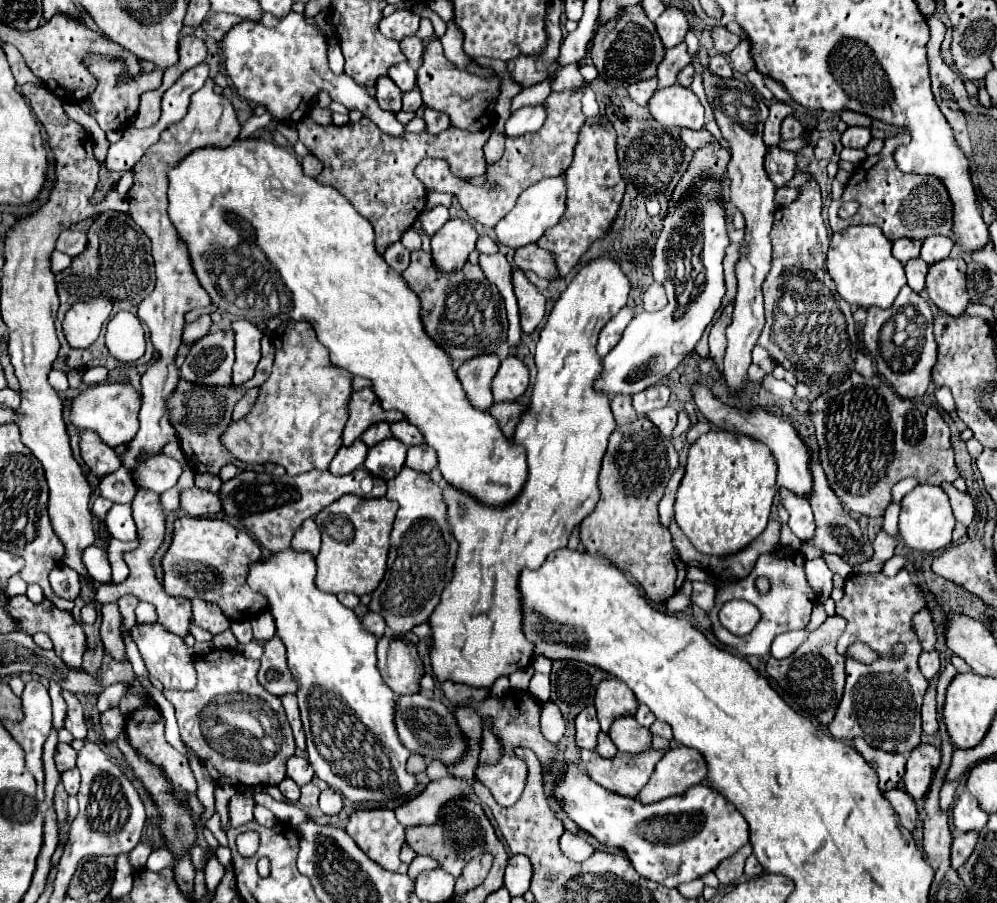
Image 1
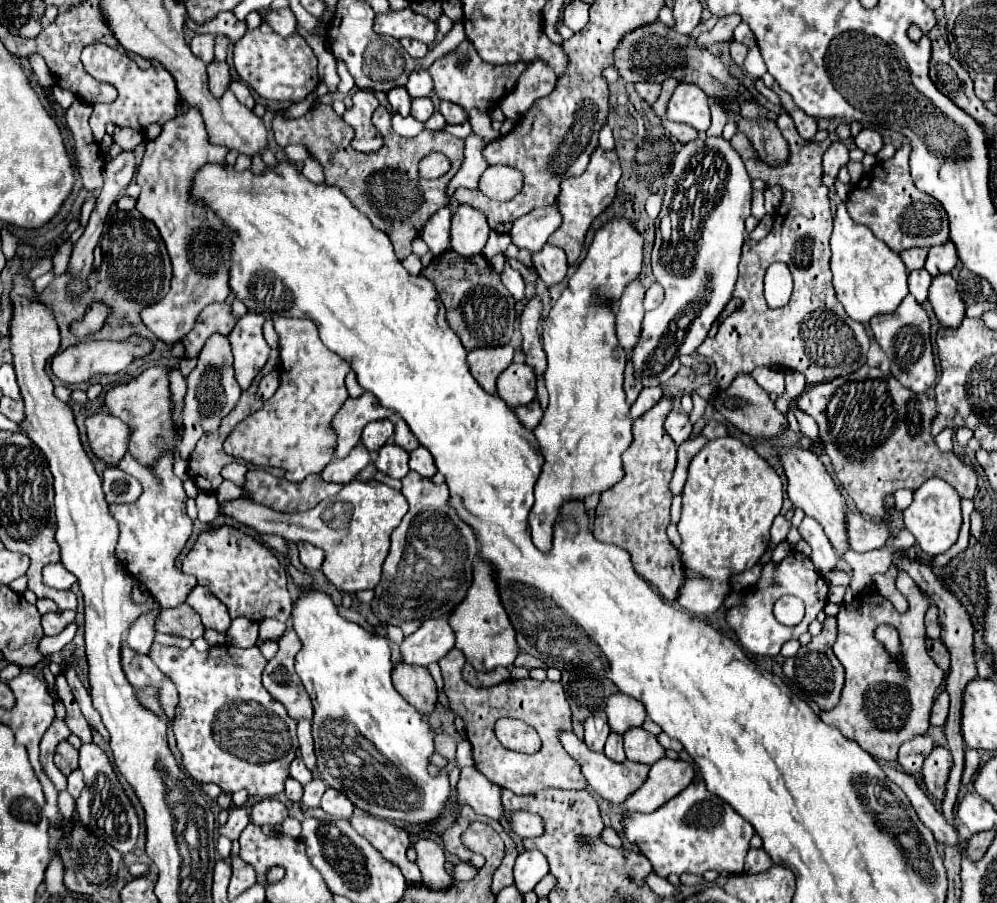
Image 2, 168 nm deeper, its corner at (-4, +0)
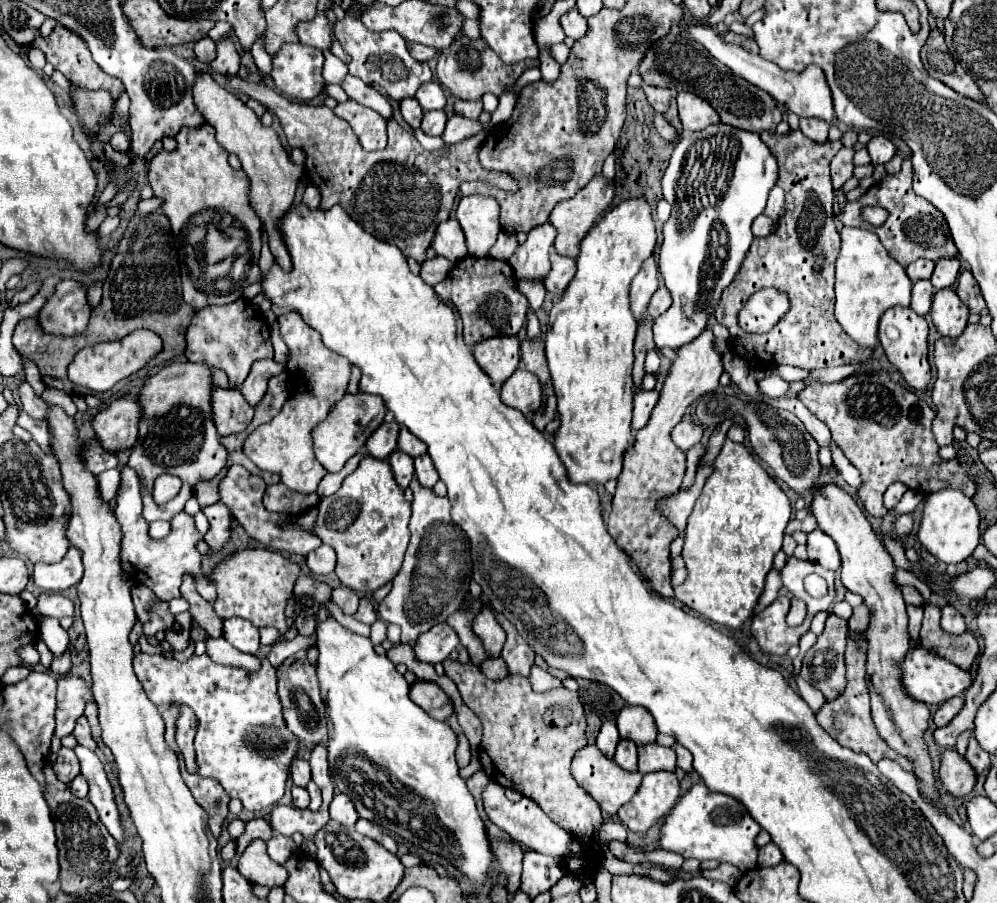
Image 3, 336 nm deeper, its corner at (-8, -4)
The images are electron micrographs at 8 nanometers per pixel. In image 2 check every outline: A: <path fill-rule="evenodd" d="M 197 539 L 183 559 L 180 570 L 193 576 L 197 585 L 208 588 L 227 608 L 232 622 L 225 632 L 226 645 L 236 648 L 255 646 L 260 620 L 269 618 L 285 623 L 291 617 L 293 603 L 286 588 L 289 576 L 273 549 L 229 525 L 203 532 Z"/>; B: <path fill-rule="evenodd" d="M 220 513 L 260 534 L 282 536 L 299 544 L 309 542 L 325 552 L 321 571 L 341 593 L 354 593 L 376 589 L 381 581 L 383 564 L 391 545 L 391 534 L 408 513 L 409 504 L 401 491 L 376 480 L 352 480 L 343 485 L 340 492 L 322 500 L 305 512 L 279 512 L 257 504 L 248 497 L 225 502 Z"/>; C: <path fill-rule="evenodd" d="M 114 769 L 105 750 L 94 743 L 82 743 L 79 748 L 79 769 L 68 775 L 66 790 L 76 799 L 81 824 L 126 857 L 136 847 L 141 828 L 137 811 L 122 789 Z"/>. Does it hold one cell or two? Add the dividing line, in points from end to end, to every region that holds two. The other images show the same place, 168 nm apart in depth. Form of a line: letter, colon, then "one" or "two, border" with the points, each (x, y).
A: two, border (232, 619), (244, 616), (253, 619), (257, 623)
B: one
C: two, border (78, 769), (82, 772), (84, 784), (76, 799)

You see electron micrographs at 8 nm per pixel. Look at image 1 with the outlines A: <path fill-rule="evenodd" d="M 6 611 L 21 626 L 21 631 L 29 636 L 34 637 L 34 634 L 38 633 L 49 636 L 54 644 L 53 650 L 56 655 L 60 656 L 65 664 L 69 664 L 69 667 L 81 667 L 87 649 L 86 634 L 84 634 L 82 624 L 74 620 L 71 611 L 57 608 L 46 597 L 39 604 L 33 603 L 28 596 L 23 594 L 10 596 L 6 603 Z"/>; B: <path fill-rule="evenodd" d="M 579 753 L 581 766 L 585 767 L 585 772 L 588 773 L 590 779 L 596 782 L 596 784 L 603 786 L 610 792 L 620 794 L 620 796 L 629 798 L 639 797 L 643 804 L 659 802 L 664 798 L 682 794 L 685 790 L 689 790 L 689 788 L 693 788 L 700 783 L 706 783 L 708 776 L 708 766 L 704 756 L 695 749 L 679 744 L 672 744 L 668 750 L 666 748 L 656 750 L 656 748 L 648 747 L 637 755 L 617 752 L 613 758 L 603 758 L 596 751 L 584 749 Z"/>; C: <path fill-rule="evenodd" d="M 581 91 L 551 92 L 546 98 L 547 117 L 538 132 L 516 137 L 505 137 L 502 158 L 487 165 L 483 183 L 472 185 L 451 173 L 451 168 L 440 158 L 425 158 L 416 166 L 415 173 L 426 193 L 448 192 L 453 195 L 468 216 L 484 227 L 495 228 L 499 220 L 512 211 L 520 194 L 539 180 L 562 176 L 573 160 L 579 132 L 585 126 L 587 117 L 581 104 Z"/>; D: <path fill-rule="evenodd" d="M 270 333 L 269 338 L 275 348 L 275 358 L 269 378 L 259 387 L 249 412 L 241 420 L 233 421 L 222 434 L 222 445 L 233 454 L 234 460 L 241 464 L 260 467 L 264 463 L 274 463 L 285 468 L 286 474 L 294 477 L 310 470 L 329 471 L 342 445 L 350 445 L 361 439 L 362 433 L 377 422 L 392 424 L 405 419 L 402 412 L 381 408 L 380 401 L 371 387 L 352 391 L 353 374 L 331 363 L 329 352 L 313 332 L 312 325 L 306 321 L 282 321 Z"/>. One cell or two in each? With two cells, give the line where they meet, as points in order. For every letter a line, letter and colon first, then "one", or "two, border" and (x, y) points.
A: one
B: two, border (667, 750), (653, 767), (651, 775), (637, 794), (638, 796)
C: one
D: two, border (353, 392), (348, 400), (348, 416), (341, 435), (343, 444)

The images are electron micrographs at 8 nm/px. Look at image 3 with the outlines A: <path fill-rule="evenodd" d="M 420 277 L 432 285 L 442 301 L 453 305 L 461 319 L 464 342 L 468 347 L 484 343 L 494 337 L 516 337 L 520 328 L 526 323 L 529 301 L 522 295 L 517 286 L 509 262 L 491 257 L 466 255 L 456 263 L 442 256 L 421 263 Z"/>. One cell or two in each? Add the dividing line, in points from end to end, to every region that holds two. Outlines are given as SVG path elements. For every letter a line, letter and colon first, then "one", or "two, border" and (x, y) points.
A: two, border (455, 263), (447, 275), (433, 287)

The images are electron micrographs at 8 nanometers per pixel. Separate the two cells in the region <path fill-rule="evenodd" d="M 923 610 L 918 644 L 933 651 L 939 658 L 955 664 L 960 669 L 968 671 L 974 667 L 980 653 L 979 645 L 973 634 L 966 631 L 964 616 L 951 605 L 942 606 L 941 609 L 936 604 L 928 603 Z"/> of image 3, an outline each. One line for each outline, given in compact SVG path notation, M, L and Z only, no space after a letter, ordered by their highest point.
M928 603L923 610L918 644L960 669L968 671L974 667L980 652L973 634L968 631L958 635L947 634L942 631L939 623L941 608L936 604Z
M942 606L941 619L939 621L943 632L958 635L966 631L964 616L954 606Z

